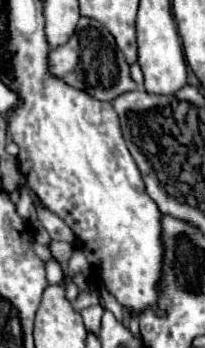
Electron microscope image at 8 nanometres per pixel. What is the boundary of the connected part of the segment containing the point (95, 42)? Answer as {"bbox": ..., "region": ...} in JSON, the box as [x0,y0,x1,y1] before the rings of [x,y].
{"bbox":[49,18,137,102],"region":[[[79,18],[71,40],[49,52],[49,74],[61,78],[65,84],[77,90],[85,90],[89,96],[103,102],[111,102],[119,94],[137,88],[137,84],[129,76],[129,66],[123,54],[117,52],[113,36],[101,22],[93,18]]]}

